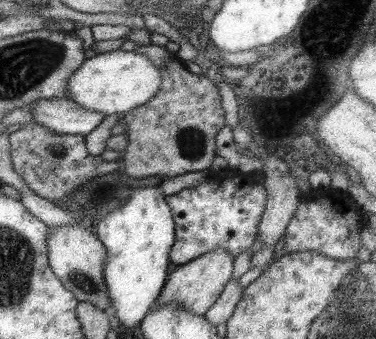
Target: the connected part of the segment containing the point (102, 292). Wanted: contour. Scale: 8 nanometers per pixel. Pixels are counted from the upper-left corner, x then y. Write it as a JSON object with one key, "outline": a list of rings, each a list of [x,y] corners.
{"outline":[[[60,226],[50,229],[50,234],[45,238],[48,265],[54,276],[60,280],[66,290],[69,290],[78,302],[91,302],[96,308],[103,310],[112,317],[109,296],[103,281],[104,258],[106,250],[101,247],[101,242],[94,234],[92,227],[87,226]]]}

